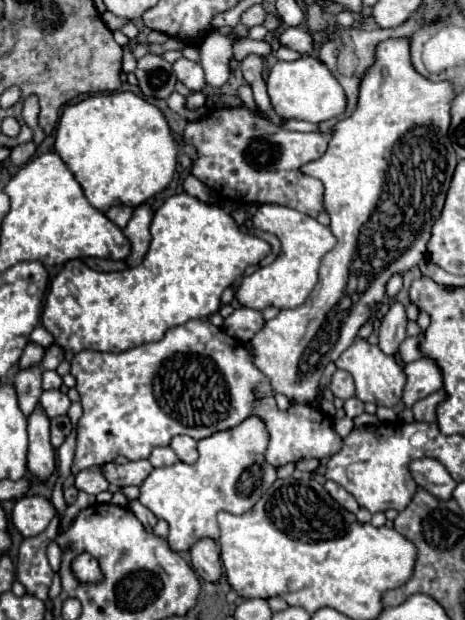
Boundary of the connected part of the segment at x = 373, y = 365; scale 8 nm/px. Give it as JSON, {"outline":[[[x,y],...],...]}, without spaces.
{"outline":[[[356,338],[356,342],[346,348],[334,364],[336,368],[352,374],[356,384],[356,398],[360,398],[362,402],[372,402],[376,406],[396,406],[400,402],[400,394],[406,384],[406,374],[402,366],[394,358],[382,354],[378,346],[368,344],[364,338]]]}

